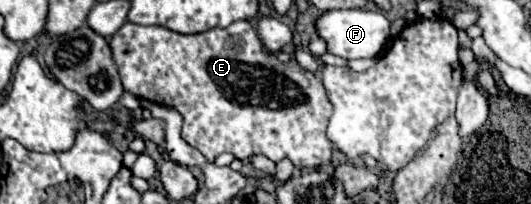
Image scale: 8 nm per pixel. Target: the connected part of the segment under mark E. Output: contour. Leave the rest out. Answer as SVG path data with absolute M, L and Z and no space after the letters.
M240 20L240 22L232 22L228 28L212 28L208 32L202 32L202 34L178 34L178 32L172 32L168 28L162 28L162 26L140 26L140 24L132 24L132 22L126 22L112 38L110 38L110 50L112 50L112 56L114 56L114 62L118 64L118 72L120 72L120 80L122 80L122 86L124 90L132 92L134 96L138 98L144 98L144 100L150 100L150 102L156 102L156 104L164 104L164 106L170 106L174 110L178 110L184 118L184 126L182 126L182 132L180 136L196 150L200 150L204 154L204 158L208 162L214 162L216 156L220 156L222 152L232 152L236 158L244 160L244 158L250 158L254 154L264 154L266 158L274 160L274 162L282 162L282 160L290 160L296 168L306 168L306 170L312 170L312 168L320 168L320 166L326 166L330 164L332 160L332 148L334 144L330 144L328 136L326 136L326 128L328 128L328 118L332 114L332 104L330 100L326 98L326 92L324 92L324 86L322 82L306 72L304 68L298 66L298 62L292 58L290 62L280 62L276 58L276 54L268 52L256 30L250 26L250 22L246 20Z

